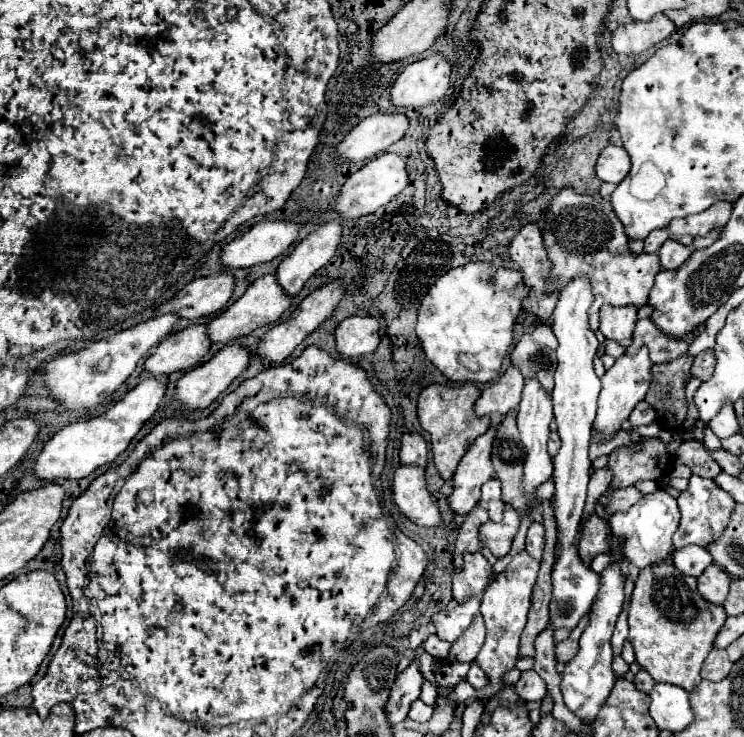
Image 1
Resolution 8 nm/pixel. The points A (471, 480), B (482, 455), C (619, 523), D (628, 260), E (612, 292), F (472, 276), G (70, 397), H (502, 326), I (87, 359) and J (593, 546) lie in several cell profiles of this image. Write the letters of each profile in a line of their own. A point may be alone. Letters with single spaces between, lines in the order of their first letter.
A B
C
D E
F H
G I
J

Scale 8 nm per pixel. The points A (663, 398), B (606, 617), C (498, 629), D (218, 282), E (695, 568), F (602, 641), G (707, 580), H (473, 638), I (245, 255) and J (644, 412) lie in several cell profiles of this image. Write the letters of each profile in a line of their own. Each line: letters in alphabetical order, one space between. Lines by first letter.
A
B F
C
D
E
G
H
I
J

